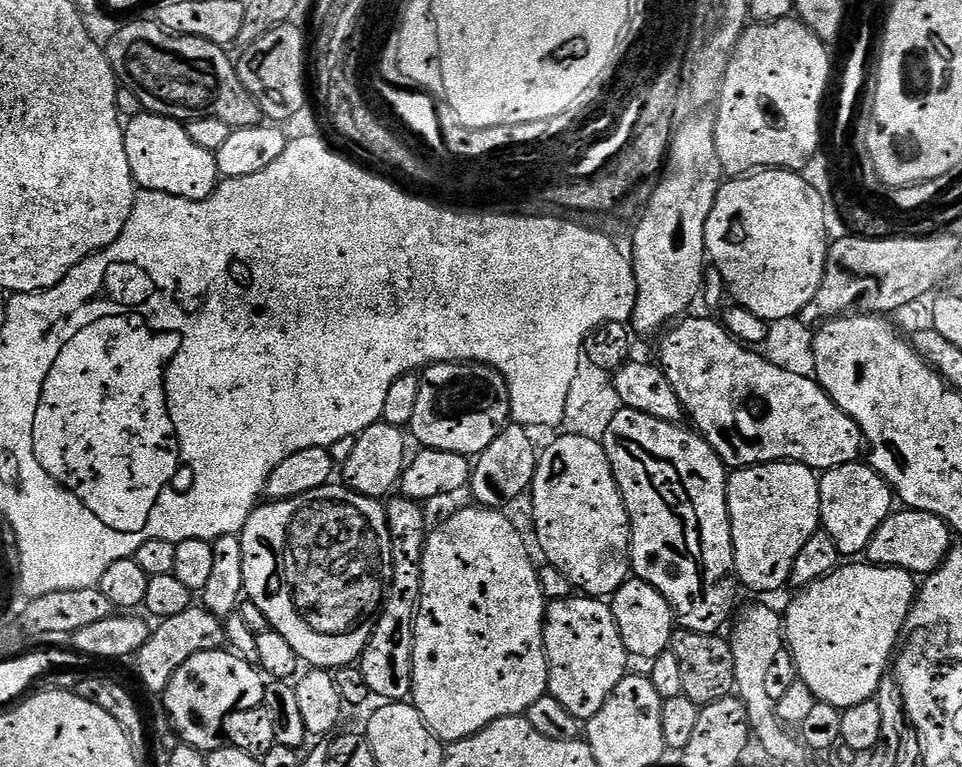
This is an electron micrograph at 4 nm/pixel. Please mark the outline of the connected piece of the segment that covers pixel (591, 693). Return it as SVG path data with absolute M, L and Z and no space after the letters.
M573 594L567 600L551 601L544 614L544 648L548 651L547 695L558 698L558 702L562 702L562 706L566 706L566 710L570 710L570 714L582 722L594 718L594 714L606 706L618 682L622 682L622 678L630 672L630 657L620 637L611 603L600 598Z

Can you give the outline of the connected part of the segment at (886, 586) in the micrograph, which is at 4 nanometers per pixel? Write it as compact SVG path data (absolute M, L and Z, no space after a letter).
M848 562L824 579L814 582L799 593L800 596L786 612L786 639L790 656L795 660L799 679L813 692L821 704L841 710L858 706L858 702L873 699L885 683L886 673L897 651L900 631L909 623L918 599L918 580L901 568L882 568L871 562Z

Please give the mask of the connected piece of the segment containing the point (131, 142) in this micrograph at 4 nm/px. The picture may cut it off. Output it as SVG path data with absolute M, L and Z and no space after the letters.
M147 110L141 111L127 121L124 141L132 176L141 189L174 194L187 200L205 200L221 183L216 153L201 146L181 121L172 120L169 116L157 116Z

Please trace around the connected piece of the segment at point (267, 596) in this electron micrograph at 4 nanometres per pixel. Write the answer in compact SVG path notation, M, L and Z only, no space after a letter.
M333 482L318 490L298 494L289 500L261 503L250 514L239 537L242 542L244 590L247 599L252 600L254 606L258 606L258 610L262 610L262 614L266 614L269 629L282 634L282 638L286 638L286 642L290 642L290 646L296 651L297 657L303 663L305 660L312 668L335 670L355 665L364 652L364 647L370 642L372 631L376 628L377 619L386 599L386 585L392 579L392 531L388 529L388 513L385 505L380 500L371 500L369 496L352 491L343 483Z

